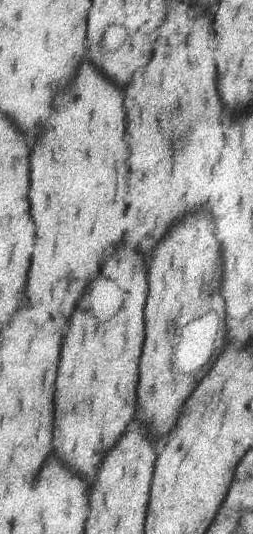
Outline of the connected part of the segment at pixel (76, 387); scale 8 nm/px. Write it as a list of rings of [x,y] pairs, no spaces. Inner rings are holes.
[[[124,243],[116,245],[116,251],[108,257],[104,269],[102,269],[102,277],[110,283],[116,283],[120,287],[120,303],[118,303],[118,311],[112,311],[112,315],[108,317],[114,317],[114,319],[100,319],[96,317],[96,309],[94,309],[94,295],[92,295],[92,287],[86,289],[86,295],[82,297],[82,301],[78,303],[74,315],[72,315],[72,327],[70,327],[70,333],[64,341],[64,347],[62,347],[62,363],[60,363],[60,371],[58,371],[58,419],[56,419],[56,431],[54,431],[54,453],[60,457],[60,459],[66,459],[66,463],[70,463],[70,467],[74,467],[78,473],[82,473],[84,477],[94,477],[102,459],[104,459],[104,451],[110,451],[120,435],[124,435],[124,431],[128,429],[130,421],[134,419],[134,413],[136,413],[136,387],[138,387],[138,369],[140,369],[140,357],[142,357],[142,349],[144,349],[144,325],[146,325],[146,319],[144,319],[144,305],[146,305],[146,299],[148,299],[148,269],[146,269],[146,259],[142,253],[138,253],[136,247],[128,247]]]

